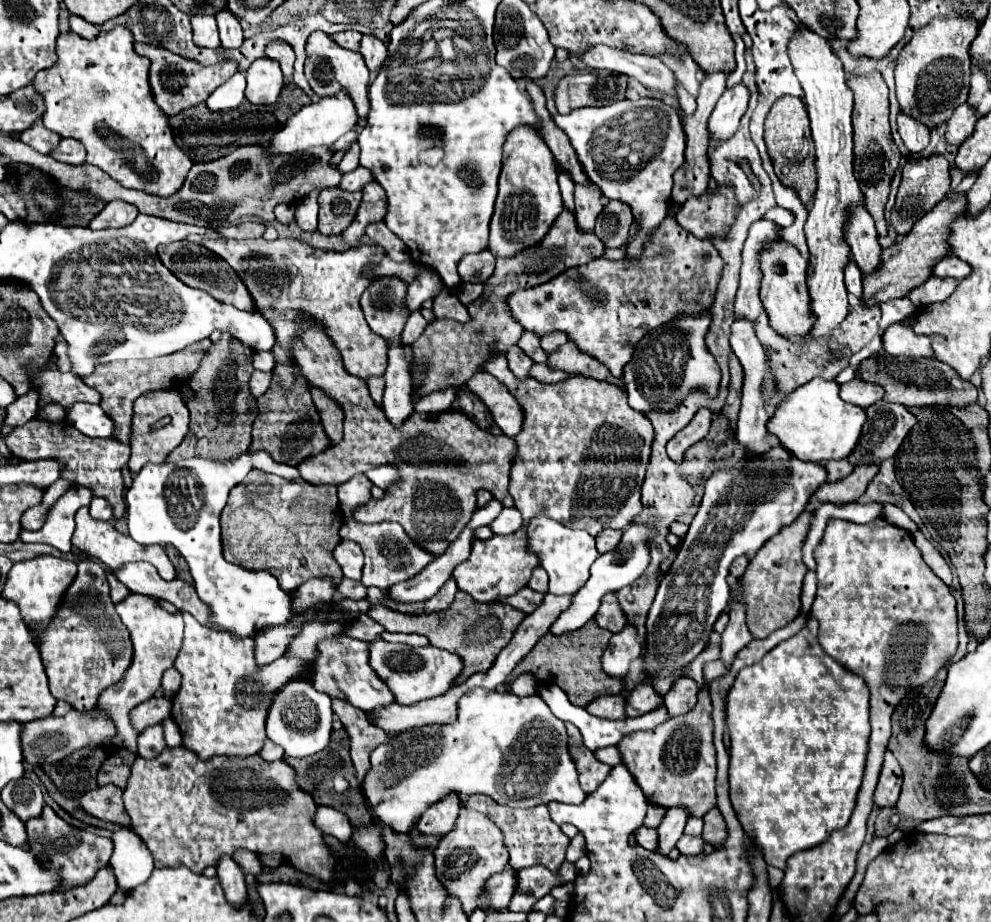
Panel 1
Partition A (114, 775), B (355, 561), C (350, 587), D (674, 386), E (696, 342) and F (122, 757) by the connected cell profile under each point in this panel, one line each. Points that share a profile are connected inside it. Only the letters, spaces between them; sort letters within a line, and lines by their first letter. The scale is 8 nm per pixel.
A F
B
C
D E

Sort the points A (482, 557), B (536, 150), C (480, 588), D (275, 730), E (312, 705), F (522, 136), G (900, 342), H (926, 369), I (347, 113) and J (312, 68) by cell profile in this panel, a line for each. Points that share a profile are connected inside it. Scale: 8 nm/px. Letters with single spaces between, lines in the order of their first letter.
A C
B F
D E
G
H
I
J

